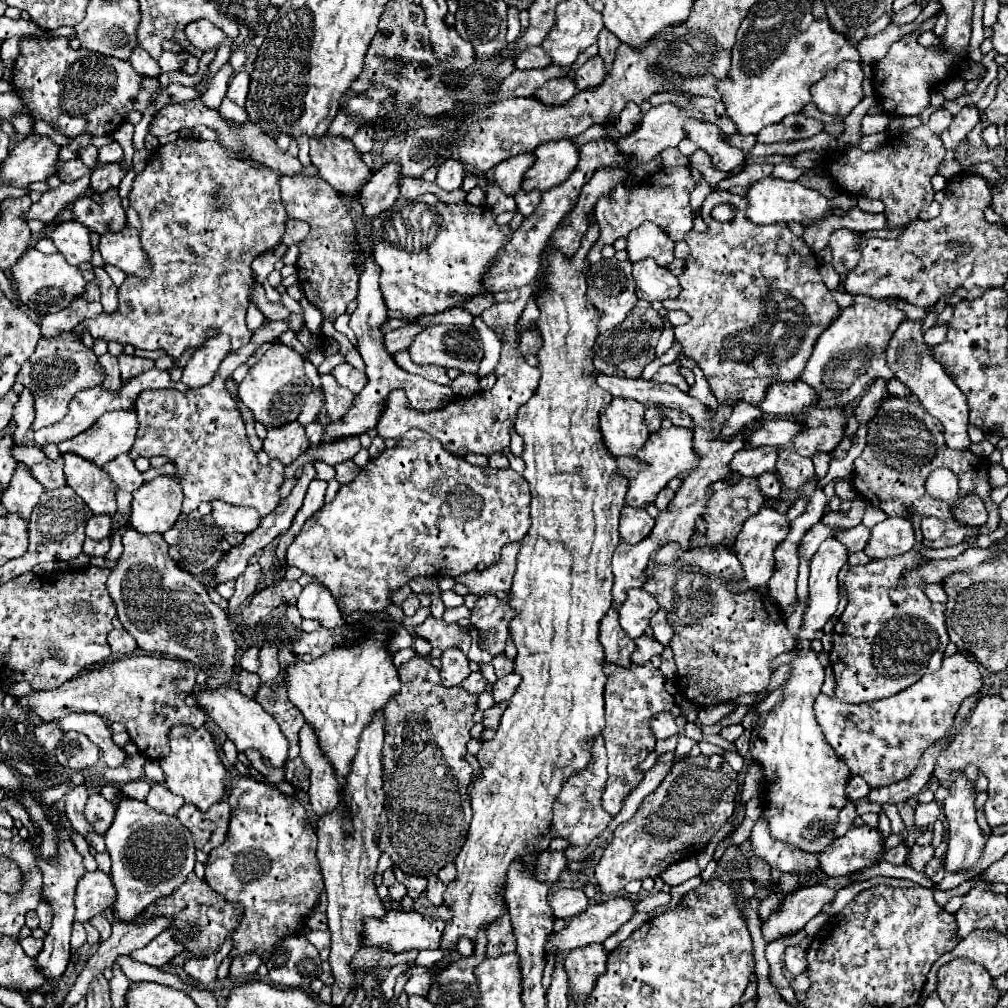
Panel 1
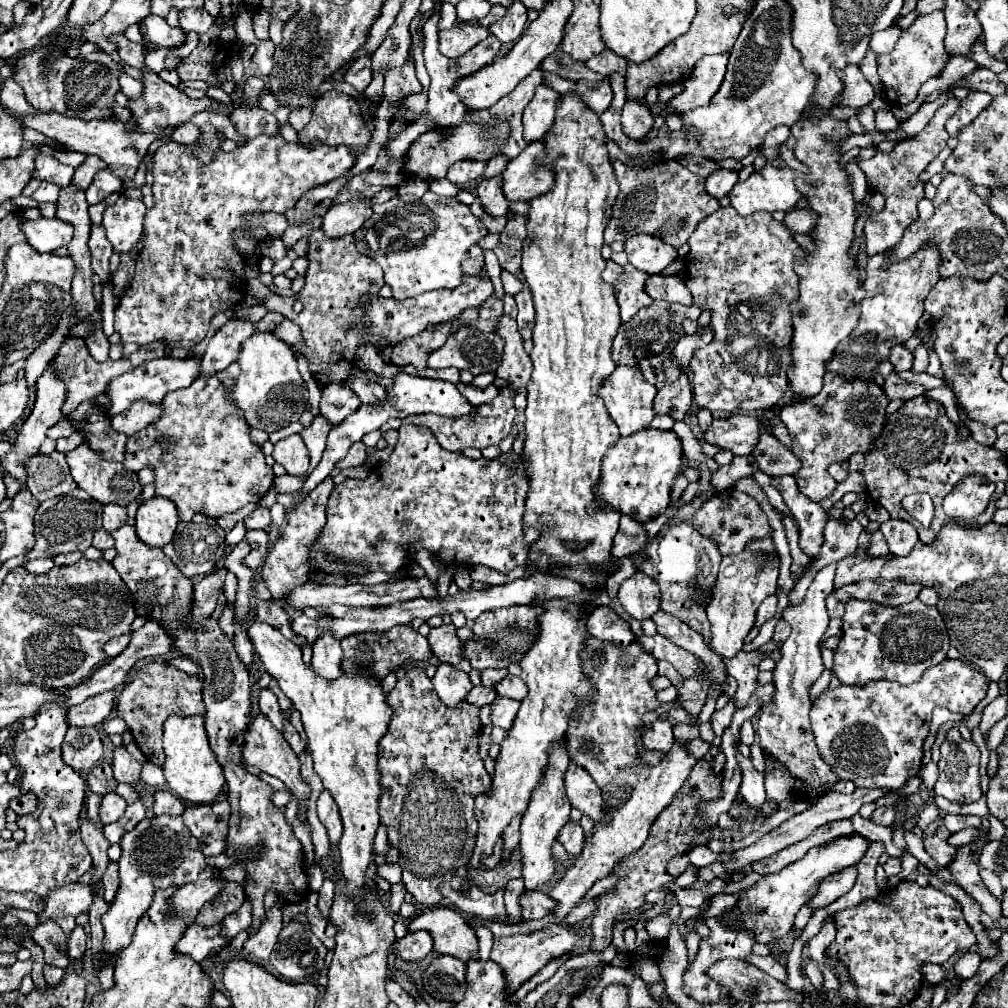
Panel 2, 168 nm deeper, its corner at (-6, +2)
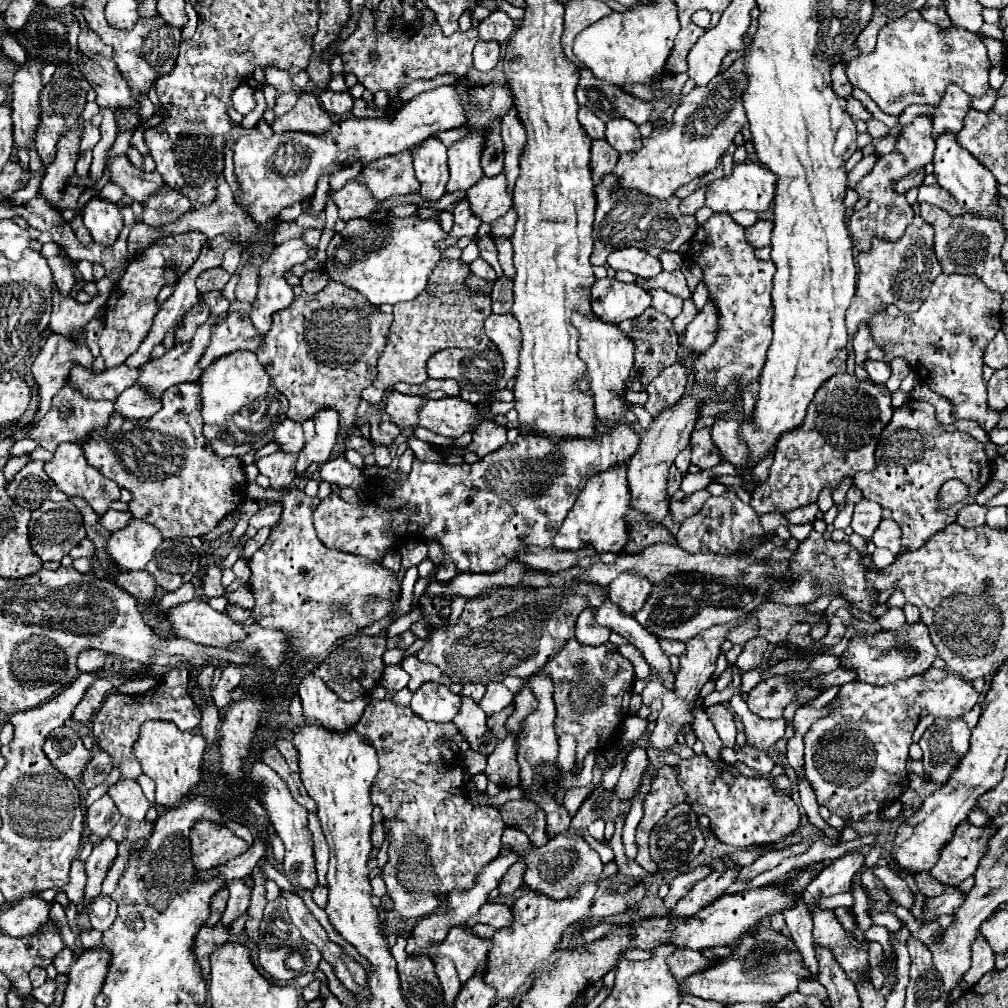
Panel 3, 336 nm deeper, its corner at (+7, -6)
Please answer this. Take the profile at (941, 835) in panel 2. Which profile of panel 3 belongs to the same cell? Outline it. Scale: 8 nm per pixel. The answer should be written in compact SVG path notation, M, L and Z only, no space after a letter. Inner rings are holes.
M961 822L953 840L943 848L931 876L945 886L959 886L965 878L975 874L979 860L987 852L987 842L995 832L993 826L977 828L969 822Z

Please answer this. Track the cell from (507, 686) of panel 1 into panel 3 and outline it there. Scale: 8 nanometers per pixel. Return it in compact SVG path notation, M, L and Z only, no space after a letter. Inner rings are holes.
M491 682L491 684L487 684L485 696L479 702L479 706L483 708L483 712L487 716L491 716L491 714L501 712L503 708L507 708L511 702L513 702L513 694L501 682Z

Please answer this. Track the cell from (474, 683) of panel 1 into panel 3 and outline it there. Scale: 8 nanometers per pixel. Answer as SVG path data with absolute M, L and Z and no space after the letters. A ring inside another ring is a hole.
M463 700L461 712L453 722L455 722L457 730L465 736L465 740L473 752L489 756L495 750L497 738L485 738L485 734L489 734L487 714L473 700Z

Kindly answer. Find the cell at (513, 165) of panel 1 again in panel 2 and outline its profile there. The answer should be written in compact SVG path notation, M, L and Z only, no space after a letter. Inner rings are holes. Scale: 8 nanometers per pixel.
M492 176L492 178L484 178L478 184L478 198L482 202L482 206L492 214L492 216L504 216L508 212L510 200L506 198L504 190L502 190L502 176Z

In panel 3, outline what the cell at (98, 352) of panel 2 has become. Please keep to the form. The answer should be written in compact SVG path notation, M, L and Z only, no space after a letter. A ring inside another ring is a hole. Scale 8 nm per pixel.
M105 278L97 282L99 296L93 298L91 304L75 304L75 300L67 294L61 294L57 286L51 286L53 292L53 312L51 312L51 322L49 328L53 332L81 332L85 324L105 306L113 284Z

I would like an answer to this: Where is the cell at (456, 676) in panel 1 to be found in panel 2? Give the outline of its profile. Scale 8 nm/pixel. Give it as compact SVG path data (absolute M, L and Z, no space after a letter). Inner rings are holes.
M440 664L436 676L432 678L432 684L434 684L434 692L438 694L438 698L448 706L456 706L458 702L462 702L474 686L470 682L470 676L454 668L452 664Z

